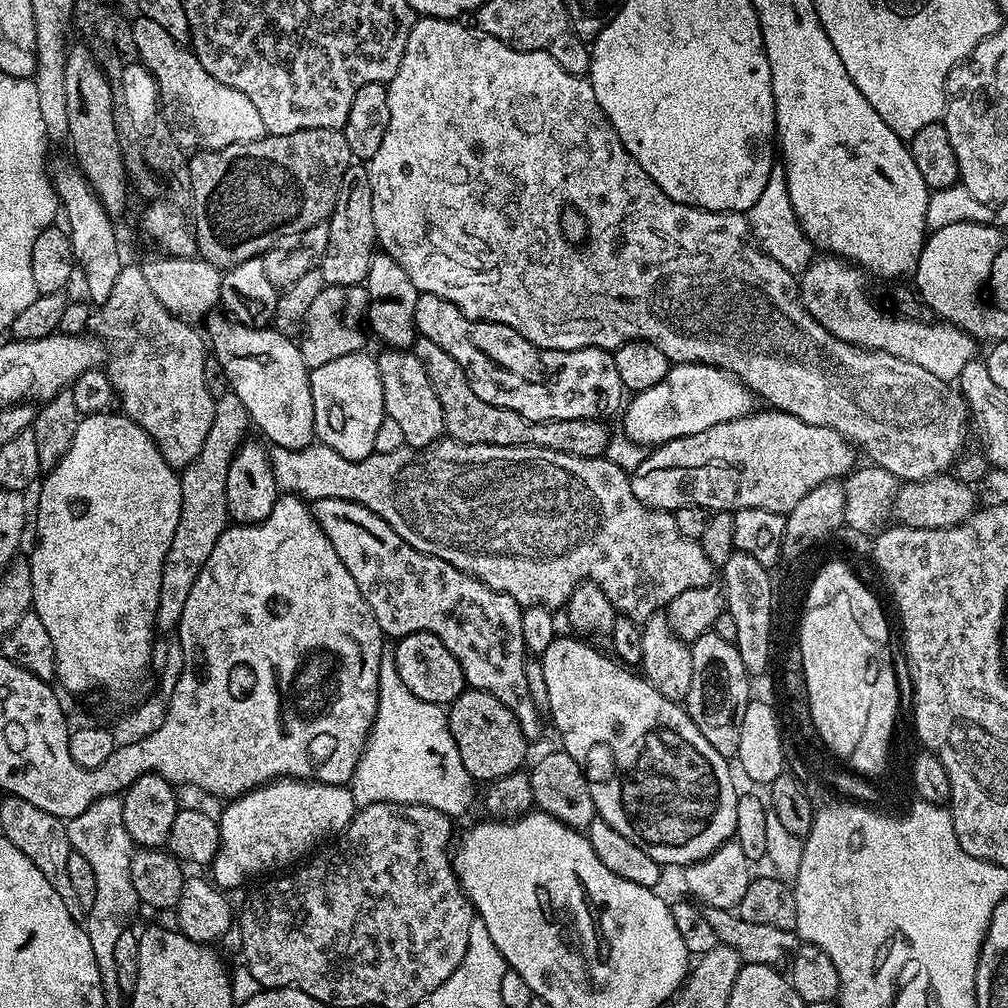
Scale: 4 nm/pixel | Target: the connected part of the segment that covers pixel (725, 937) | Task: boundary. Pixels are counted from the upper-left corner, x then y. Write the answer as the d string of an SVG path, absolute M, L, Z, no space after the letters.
M704 908L703 911L719 943L738 950L744 964L779 965L786 970L788 981L805 1004L835 1001L839 997L840 979L838 970L834 970L834 962L830 962L828 955L818 946L803 943L795 931L787 932L774 926L762 926L758 922L746 922L739 914L733 914L726 908Z

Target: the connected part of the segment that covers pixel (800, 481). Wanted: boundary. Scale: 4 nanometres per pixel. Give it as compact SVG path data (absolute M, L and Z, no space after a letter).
M758 410L737 420L710 426L710 430L702 430L702 434L683 436L653 447L630 473L634 498L660 512L675 513L677 508L697 504L712 512L733 513L743 508L757 508L787 514L806 498L806 494L810 494L810 490L814 490L814 486L847 477L857 467L857 449L846 437L838 434L838 430L810 426L785 412L764 411L768 412Z

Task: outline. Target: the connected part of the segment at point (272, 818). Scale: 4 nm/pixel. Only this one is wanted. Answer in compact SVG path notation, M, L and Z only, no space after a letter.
M281 778L253 788L244 796L231 799L222 816L218 818L220 847L210 865L213 883L222 890L240 885L246 878L258 876L270 870L282 870L292 862L297 863L314 849L338 836L353 820L358 805L349 787L338 784L314 783L306 780Z

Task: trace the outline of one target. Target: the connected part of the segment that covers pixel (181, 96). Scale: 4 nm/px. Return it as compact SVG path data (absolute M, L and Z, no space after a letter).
M140 16L133 19L131 25L134 46L138 46L142 62L156 79L160 107L181 148L213 152L226 146L254 142L266 135L254 102L250 102L246 94L218 82L218 78L211 76L202 62L198 62L195 52L174 42L174 38L170 38L162 26L150 22L150 18Z

